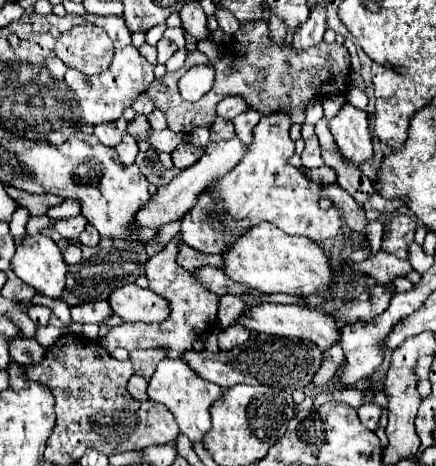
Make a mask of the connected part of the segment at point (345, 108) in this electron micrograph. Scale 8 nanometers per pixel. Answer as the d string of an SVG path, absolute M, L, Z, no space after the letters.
M344 102L340 112L328 124L338 148L352 164L358 166L372 156L368 114L364 110L352 106L350 102Z

